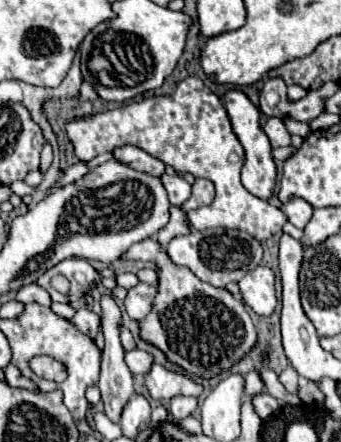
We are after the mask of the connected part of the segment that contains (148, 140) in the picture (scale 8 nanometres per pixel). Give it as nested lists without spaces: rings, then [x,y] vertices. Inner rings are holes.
[[[189,76],[179,82],[169,96],[153,96],[145,98],[143,102],[129,102],[121,108],[69,122],[67,134],[79,160],[91,160],[97,154],[113,152],[121,146],[137,146],[163,164],[175,168],[179,174],[189,172],[197,178],[211,180],[215,184],[217,196],[211,206],[187,212],[191,230],[223,226],[245,230],[263,242],[281,232],[283,224],[287,222],[287,216],[283,216],[279,208],[275,210],[267,200],[261,200],[243,188],[243,146],[231,130],[223,102],[197,76]]]

